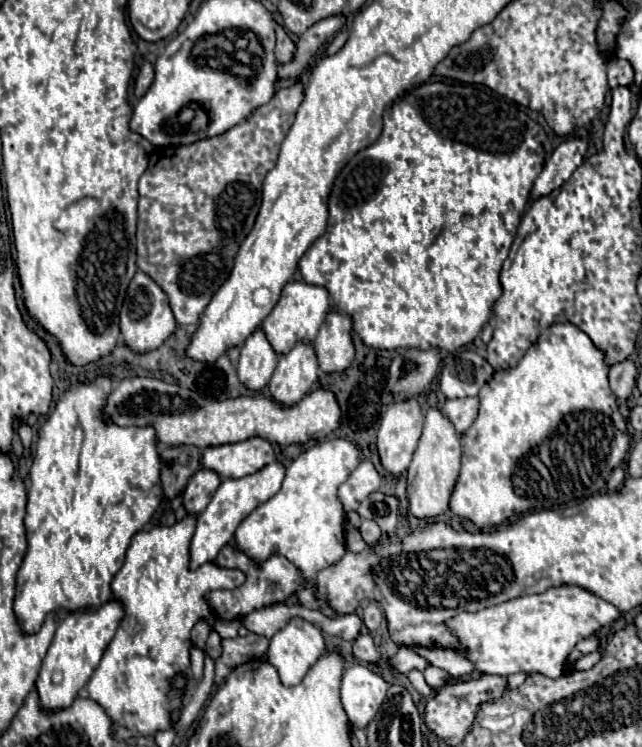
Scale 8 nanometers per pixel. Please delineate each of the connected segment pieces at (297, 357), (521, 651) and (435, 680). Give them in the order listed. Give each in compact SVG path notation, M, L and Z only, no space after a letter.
M297 341L297 345L279 357L275 373L269 381L271 397L283 405L297 403L317 381L317 357L313 345Z
M563 585L551 587L541 595L517 597L477 613L461 613L449 619L447 625L461 639L461 653L475 663L477 671L501 677L513 673L543 673L555 679L563 675L563 661L579 641L621 617L623 613L601 597L575 585Z
M429 667L429 669L425 669L423 675L425 675L427 683L429 683L433 689L439 689L439 687L443 687L443 685L447 685L447 683L453 683L453 681L461 679L461 677L453 677L453 675L449 675L447 671L437 669L437 667Z

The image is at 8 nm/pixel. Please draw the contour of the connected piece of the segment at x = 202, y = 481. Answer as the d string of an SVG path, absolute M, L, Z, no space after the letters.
M199 469L183 491L183 505L185 505L187 513L199 515L205 509L205 505L211 501L211 493L217 491L219 483L221 483L221 479L215 471Z

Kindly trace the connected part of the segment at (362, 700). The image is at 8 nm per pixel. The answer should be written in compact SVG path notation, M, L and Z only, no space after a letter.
M359 663L347 667L341 683L341 703L351 725L365 731L367 725L375 719L387 689L389 681L373 673L369 667Z

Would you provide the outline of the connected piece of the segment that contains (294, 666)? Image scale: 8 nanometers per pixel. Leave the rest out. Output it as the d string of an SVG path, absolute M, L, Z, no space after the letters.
M293 617L273 635L267 661L277 667L283 685L297 685L323 651L325 641L321 631L313 623Z

